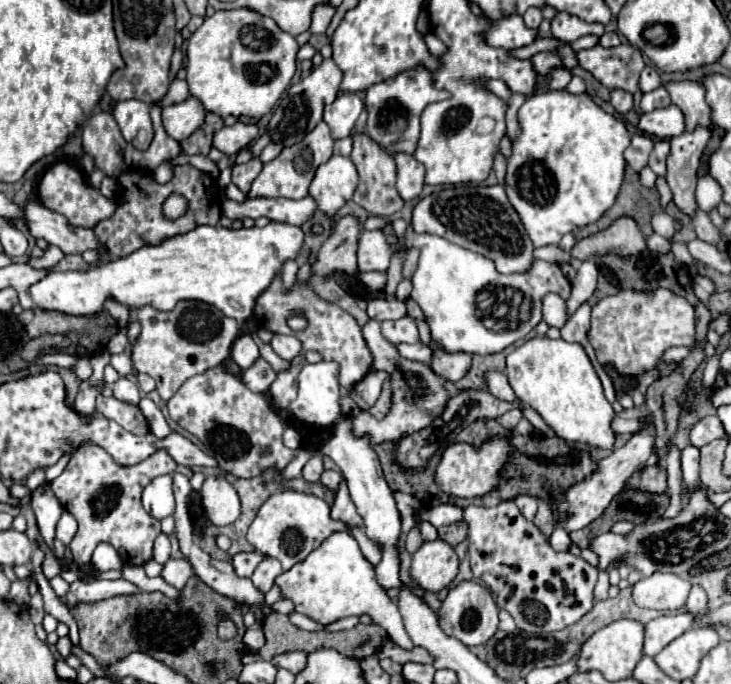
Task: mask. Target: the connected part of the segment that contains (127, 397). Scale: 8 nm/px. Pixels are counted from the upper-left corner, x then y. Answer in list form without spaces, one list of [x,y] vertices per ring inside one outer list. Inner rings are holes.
[[[120,377],[116,383],[114,383],[114,397],[118,401],[124,401],[124,403],[130,403],[130,405],[138,405],[140,401],[140,391],[138,391],[138,385],[132,381],[132,379],[126,379],[126,377]]]

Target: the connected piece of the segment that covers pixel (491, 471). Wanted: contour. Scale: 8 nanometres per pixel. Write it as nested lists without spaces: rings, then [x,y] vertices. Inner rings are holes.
[[[498,437],[486,441],[480,449],[474,449],[466,443],[454,443],[442,453],[442,461],[436,469],[436,481],[450,495],[458,495],[458,497],[484,495],[498,485],[498,471],[502,469],[506,455],[510,455],[510,445],[506,443],[506,439],[498,439]]]

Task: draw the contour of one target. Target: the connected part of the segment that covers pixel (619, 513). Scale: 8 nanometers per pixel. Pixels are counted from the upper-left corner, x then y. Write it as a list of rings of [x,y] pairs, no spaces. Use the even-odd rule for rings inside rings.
[[[624,489],[620,497],[616,497],[606,507],[606,511],[586,527],[586,537],[584,537],[584,529],[580,529],[570,533],[570,539],[580,549],[586,549],[596,535],[608,533],[616,521],[630,521],[634,525],[642,525],[646,523],[648,513],[650,519],[658,519],[662,517],[668,505],[670,505],[668,495],[652,495],[652,493],[638,493],[632,489]]]

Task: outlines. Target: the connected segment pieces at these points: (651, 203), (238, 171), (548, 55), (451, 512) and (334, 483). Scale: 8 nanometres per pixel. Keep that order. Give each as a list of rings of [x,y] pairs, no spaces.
[[[626,165],[626,171],[624,171],[624,183],[622,183],[622,189],[614,201],[614,205],[596,221],[596,223],[590,223],[590,225],[584,225],[580,229],[576,229],[576,237],[588,237],[588,235],[594,235],[602,229],[606,229],[614,219],[618,217],[632,217],[640,231],[650,237],[652,235],[652,227],[650,227],[650,219],[652,215],[660,209],[660,195],[658,191],[652,187],[642,187],[640,181],[638,181],[638,173]]]
[[[258,157],[250,159],[244,165],[234,165],[234,169],[232,169],[232,183],[238,185],[240,191],[248,193],[250,187],[252,187],[252,183],[254,183],[254,179],[260,175],[262,167],[264,165],[262,165],[262,161]]]
[[[554,51],[536,53],[536,55],[532,57],[532,63],[534,63],[536,73],[538,73],[538,75],[542,75],[542,77],[550,75],[550,71],[552,71],[552,69],[564,69],[564,63],[562,63],[560,55],[558,55],[558,53],[554,53]]]
[[[440,505],[440,507],[434,507],[434,509],[420,511],[418,523],[428,521],[428,523],[432,523],[434,527],[440,527],[440,525],[450,525],[450,523],[456,523],[456,521],[460,521],[460,519],[462,519],[462,511],[460,511],[458,507]]]
[[[330,469],[330,471],[324,471],[320,483],[322,483],[324,487],[328,487],[332,493],[336,493],[338,487],[340,487],[340,483],[342,483],[342,473],[340,473],[340,471],[332,471],[332,469]]]

